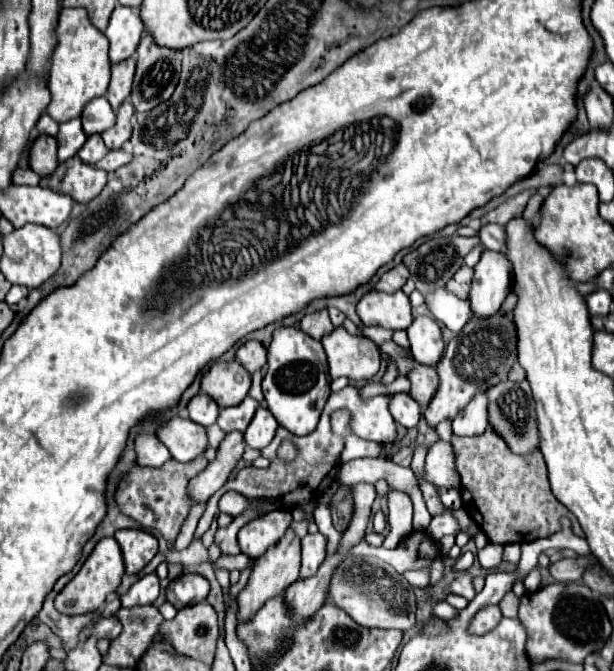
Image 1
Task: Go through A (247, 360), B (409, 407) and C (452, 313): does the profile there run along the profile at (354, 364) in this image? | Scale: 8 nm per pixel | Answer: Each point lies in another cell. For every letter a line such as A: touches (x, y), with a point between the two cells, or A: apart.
A: apart
B: apart
C: apart

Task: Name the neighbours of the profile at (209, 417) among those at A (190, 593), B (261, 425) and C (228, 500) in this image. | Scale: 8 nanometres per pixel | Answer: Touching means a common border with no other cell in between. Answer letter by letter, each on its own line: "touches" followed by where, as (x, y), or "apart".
A: apart
B: apart
C: apart

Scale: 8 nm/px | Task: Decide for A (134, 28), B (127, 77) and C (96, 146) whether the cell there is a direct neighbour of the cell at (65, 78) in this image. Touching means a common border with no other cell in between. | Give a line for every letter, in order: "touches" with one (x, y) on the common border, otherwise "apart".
A: touches (108, 47)
B: touches (109, 79)
C: apart

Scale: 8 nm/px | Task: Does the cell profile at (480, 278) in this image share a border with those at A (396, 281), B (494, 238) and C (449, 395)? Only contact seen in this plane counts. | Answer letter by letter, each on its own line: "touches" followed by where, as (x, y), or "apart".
A: apart
B: touches (494, 250)
C: touches (486, 316)

